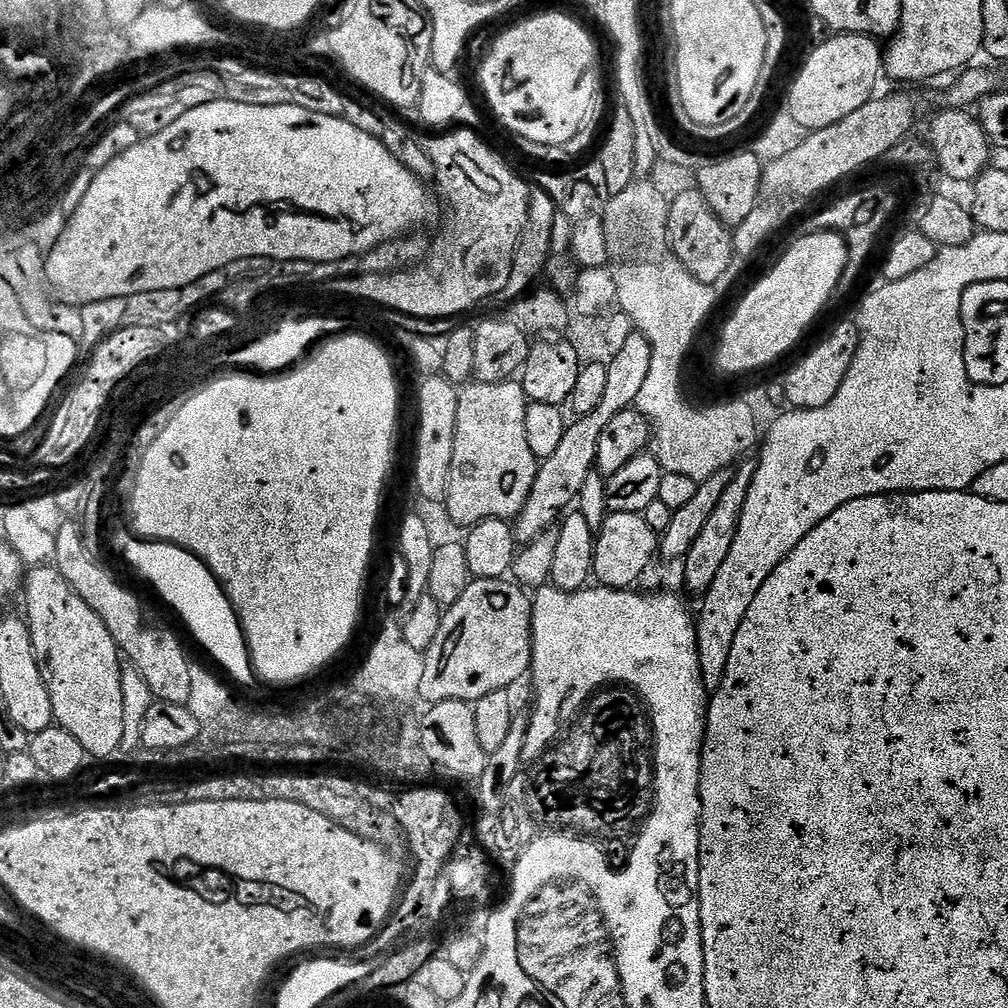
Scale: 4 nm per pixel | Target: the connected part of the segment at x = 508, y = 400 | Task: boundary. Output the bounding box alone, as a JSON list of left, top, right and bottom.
[443,379,538,530]

